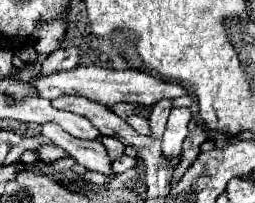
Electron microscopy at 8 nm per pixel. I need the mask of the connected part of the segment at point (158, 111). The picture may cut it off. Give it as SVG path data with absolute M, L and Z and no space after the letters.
M169 98L157 102L151 110L151 116L149 116L149 122L151 122L151 136L153 138L161 138L163 136L163 130L165 130L165 124L167 124L167 118L169 118L169 112L171 112L173 104Z

